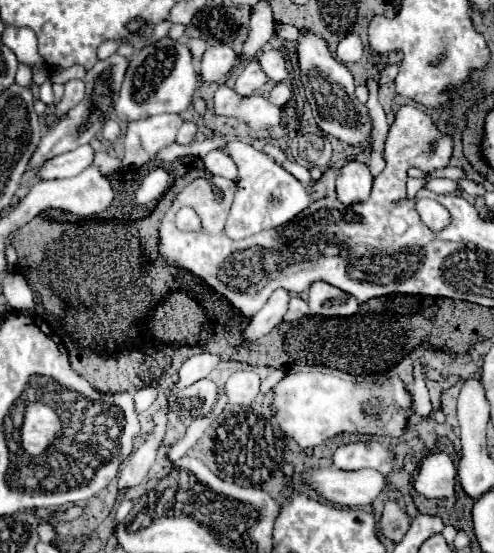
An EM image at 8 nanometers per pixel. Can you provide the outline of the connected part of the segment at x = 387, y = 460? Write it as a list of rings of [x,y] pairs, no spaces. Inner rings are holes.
[[[356,442],[340,446],[334,454],[334,466],[338,470],[362,470],[374,468],[380,474],[392,470],[394,456],[380,442]]]

